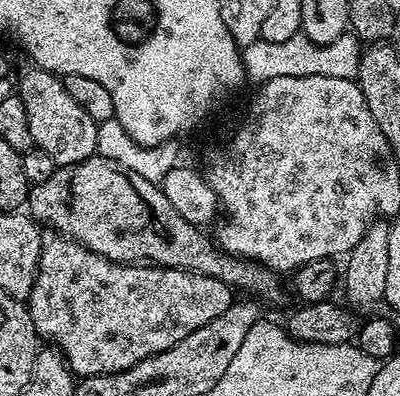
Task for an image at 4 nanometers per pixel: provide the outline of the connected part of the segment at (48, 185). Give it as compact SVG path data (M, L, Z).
M94 154L78 164L58 166L47 182L30 187L27 212L34 221L50 224L60 235L117 264L148 262L163 268L186 268L219 278L234 290L242 288L242 293L253 298L277 292L278 273L255 260L224 252L167 202L167 194L154 181L111 162L111 158Z

